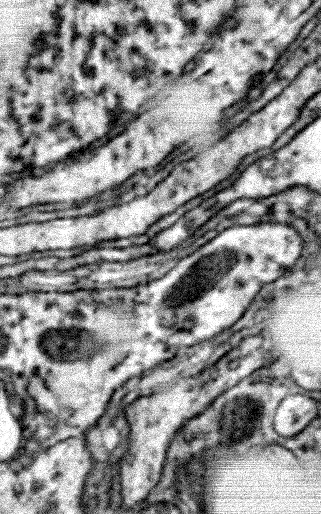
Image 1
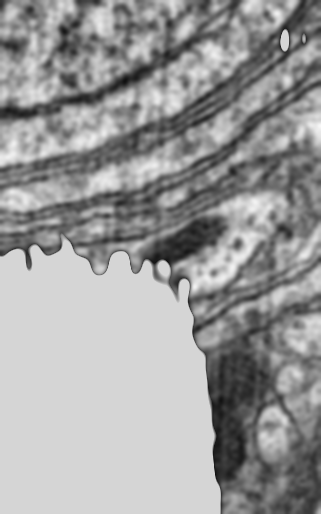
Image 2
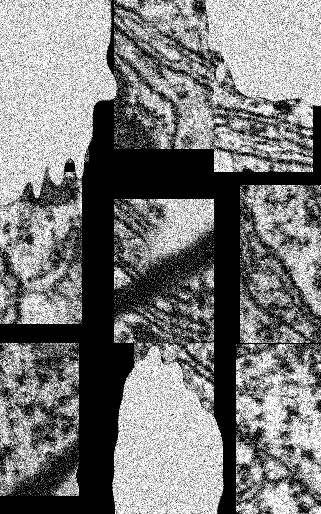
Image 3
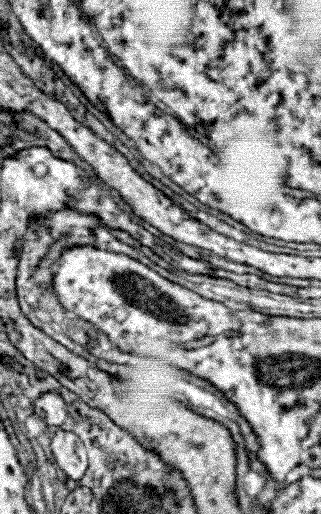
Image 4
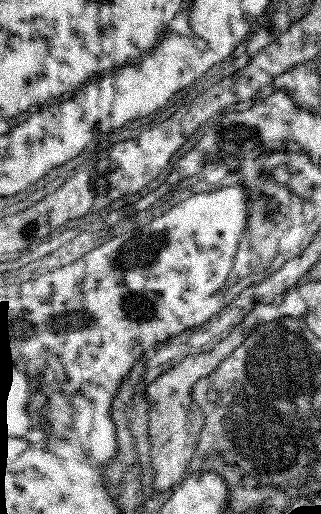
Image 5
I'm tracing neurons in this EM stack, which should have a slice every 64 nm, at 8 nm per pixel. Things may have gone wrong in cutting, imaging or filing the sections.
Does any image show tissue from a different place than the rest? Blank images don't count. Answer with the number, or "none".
none

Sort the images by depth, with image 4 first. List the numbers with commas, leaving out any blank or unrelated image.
4, 1, 2, 3, 5

